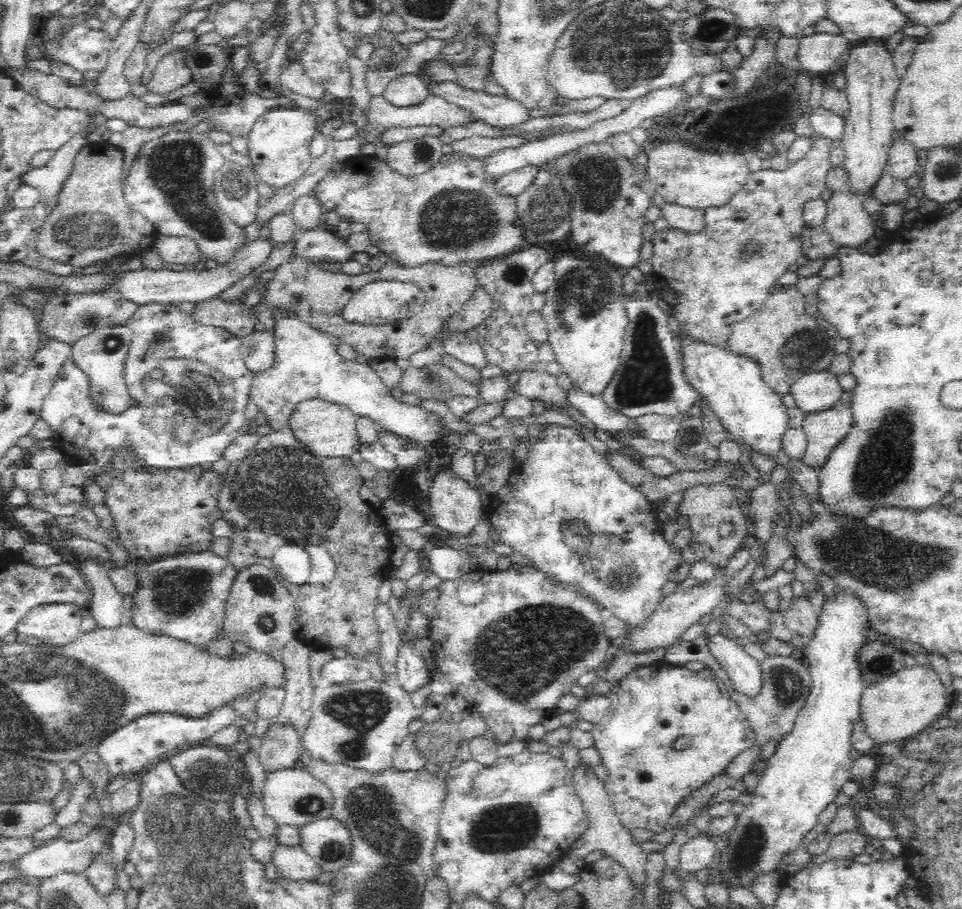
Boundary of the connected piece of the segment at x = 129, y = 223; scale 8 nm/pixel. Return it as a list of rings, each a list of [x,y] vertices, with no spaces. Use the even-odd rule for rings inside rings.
[[[102,140],[84,146],[78,153],[74,170],[60,193],[59,207],[47,215],[38,232],[34,252],[50,261],[69,264],[74,268],[86,268],[114,257],[140,256],[153,247],[158,235],[155,228],[140,213],[130,211],[122,199],[124,165],[122,149],[109,142]]]

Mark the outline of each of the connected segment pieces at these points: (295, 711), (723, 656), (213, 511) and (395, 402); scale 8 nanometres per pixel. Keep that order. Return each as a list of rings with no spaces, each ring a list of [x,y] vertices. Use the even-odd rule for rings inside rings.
[[[298,637],[290,638],[288,644],[280,650],[284,664],[287,666],[287,683],[284,688],[284,700],[280,706],[280,712],[269,720],[270,725],[285,724],[292,725],[298,733],[303,734],[308,730],[312,718],[313,688],[311,687],[308,653],[309,648]]]
[[[722,635],[708,636],[708,645],[714,658],[734,684],[734,692],[746,697],[755,697],[762,692],[761,662],[748,655],[742,646]]]
[[[121,444],[110,455],[104,472],[89,471],[91,483],[98,484],[104,490],[104,501],[114,520],[112,528],[118,532],[120,546],[134,561],[156,563],[165,558],[178,558],[211,551],[212,524],[223,518],[218,506],[219,494],[224,478],[212,467],[205,470],[196,466],[186,468],[158,469],[140,459],[138,451],[132,445]]]
[[[276,314],[274,365],[266,372],[253,376],[249,398],[267,417],[267,424],[276,431],[287,426],[288,417],[303,400],[319,398],[328,403],[345,405],[357,418],[370,418],[379,431],[392,433],[399,439],[411,440],[420,450],[433,452],[443,445],[448,428],[442,416],[388,389],[366,364],[344,359],[337,350],[337,342],[329,334],[319,332],[296,318]]]

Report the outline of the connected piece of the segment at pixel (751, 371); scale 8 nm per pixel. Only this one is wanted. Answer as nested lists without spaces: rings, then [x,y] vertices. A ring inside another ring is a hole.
[[[686,339],[682,342],[684,364],[683,368],[687,380],[711,406],[712,412],[720,419],[726,432],[742,438],[746,447],[764,456],[776,457],[783,452],[783,438],[789,429],[788,407],[784,405],[782,397],[768,388],[761,380],[761,369],[748,358],[741,358],[721,348],[693,344]]]

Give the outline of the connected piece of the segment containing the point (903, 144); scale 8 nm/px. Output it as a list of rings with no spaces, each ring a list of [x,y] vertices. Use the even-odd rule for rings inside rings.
[[[902,136],[893,140],[889,148],[885,172],[896,180],[910,178],[916,170],[917,151],[917,148]]]

